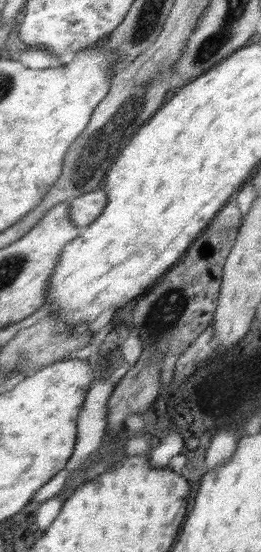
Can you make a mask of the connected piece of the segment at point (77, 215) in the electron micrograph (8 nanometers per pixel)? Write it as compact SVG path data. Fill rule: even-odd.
M98 188L70 201L71 221L80 229L91 225L101 215L108 202L105 189Z

